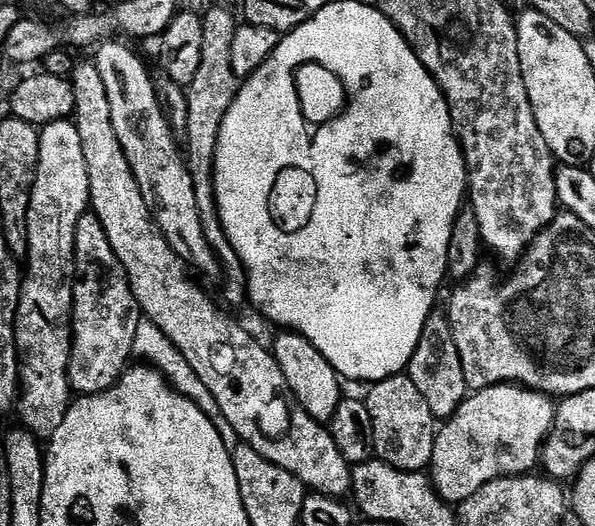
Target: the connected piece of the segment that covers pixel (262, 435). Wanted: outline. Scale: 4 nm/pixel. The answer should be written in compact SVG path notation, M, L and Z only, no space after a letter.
M96 61L81 62L78 66L76 63L71 70L71 81L75 96L71 121L79 128L79 140L83 143L83 160L87 160L89 205L92 213L97 215L99 224L103 224L103 232L107 232L107 240L111 240L111 248L115 248L119 264L123 264L125 274L129 277L129 287L142 315L161 329L167 339L183 354L183 358L219 404L221 416L231 424L231 428L244 445L255 448L255 452L271 460L271 464L291 472L291 476L298 478L310 491L344 499L353 489L353 471L343 452L339 452L332 434L322 423L303 412L291 388L287 388L287 380L283 380L283 372L273 358L272 349L266 343L264 346L263 343L256 342L235 319L228 318L205 295L204 290L193 282L192 276L189 275L190 267L185 259L171 249L163 232L159 232L147 208L147 200L143 200L143 192L139 192L139 184L131 172L131 164L127 164L123 144L119 144L119 136L115 136L107 88L103 84L103 76L99 76Z

